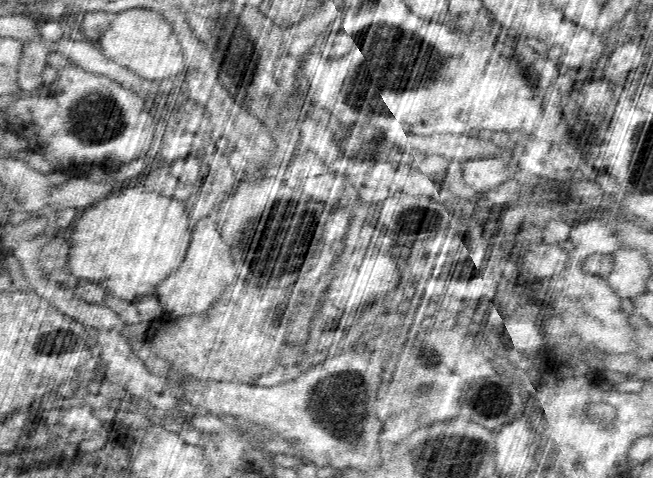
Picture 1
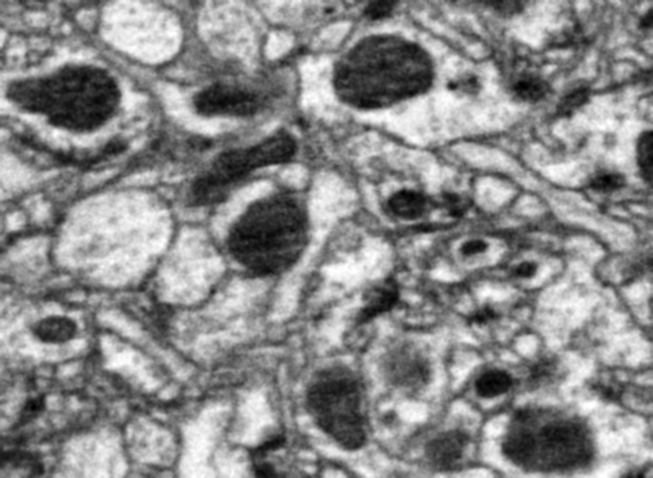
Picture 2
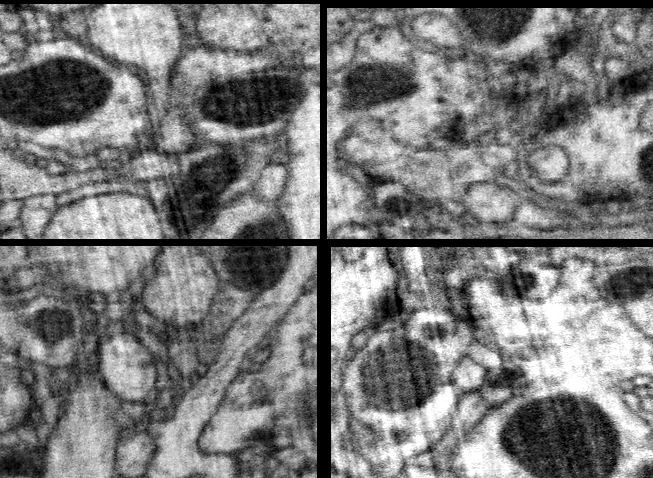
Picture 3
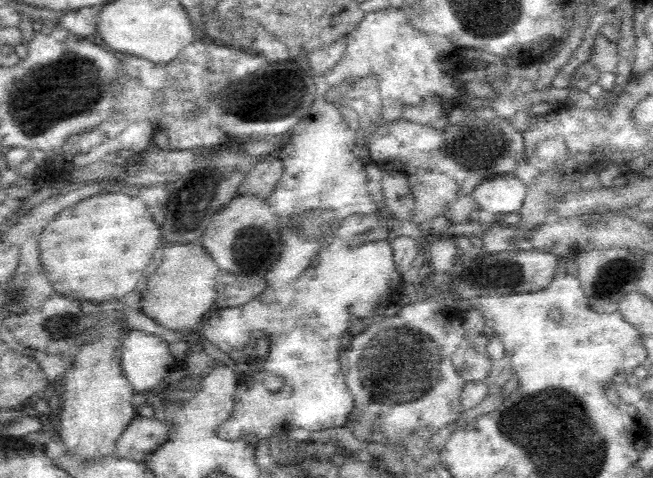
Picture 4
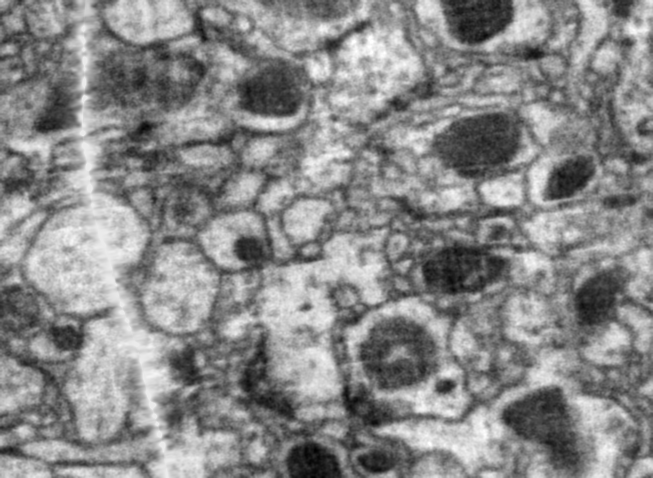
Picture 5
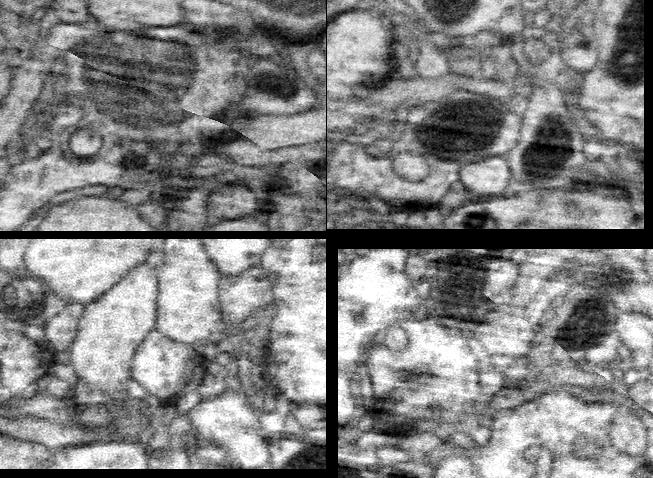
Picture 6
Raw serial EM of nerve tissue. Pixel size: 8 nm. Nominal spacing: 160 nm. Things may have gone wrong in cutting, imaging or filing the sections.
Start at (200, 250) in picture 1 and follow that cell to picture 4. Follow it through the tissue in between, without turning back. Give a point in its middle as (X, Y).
(184, 288)

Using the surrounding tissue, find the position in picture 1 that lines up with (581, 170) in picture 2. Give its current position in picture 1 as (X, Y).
(574, 158)

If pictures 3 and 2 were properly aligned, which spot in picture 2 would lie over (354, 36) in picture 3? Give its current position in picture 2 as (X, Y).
(351, 20)

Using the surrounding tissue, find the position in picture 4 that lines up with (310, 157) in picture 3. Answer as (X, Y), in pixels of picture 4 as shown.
(318, 153)

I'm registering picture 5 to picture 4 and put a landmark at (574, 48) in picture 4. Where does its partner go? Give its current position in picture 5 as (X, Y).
(575, 42)

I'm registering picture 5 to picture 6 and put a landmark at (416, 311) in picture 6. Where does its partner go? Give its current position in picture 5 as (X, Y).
(394, 286)

